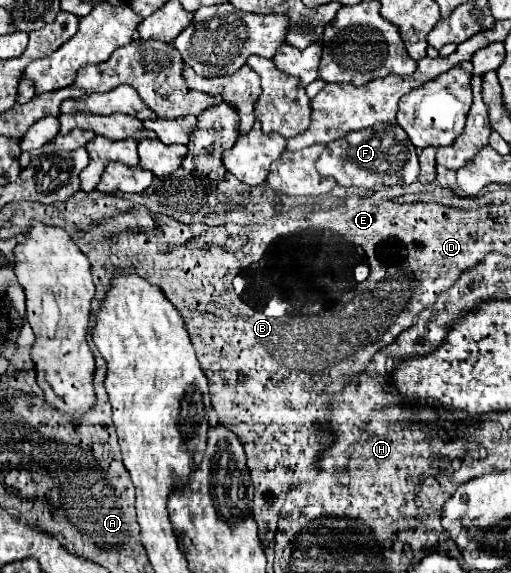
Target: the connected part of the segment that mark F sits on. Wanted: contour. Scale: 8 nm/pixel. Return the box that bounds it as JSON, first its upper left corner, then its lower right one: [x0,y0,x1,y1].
[316,124,418,188]

